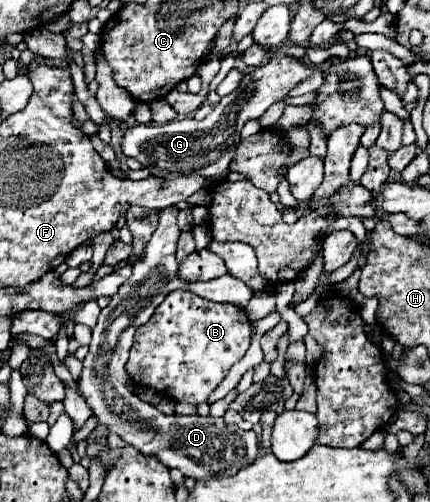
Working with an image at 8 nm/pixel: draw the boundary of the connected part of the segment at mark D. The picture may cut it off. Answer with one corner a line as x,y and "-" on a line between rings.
174,206
160,212
158,230
152,234
142,258
134,262
132,276
120,286
120,292
116,292
110,304
100,312
98,324
92,328
92,340
102,344
90,344
90,352
86,356
80,376
76,378
76,384
80,396
84,396
98,422
110,432
118,434
126,444
134,446
142,454
152,454
160,458
166,468
178,468
184,476
190,476
194,480
208,480
214,476
232,476
258,458
258,438
254,430
246,432
228,424
222,426
216,424
212,416
164,414
152,404
142,402
134,392
126,388
128,372
124,366
128,360
128,350
134,342
134,332
138,326
150,320
150,316
162,304
168,292
178,288
190,288
206,300
232,302
238,308
244,308
252,296
252,290
242,286
242,282
232,278
230,274
194,284
186,284
184,280
176,278
174,254
180,236
176,214
178,210

